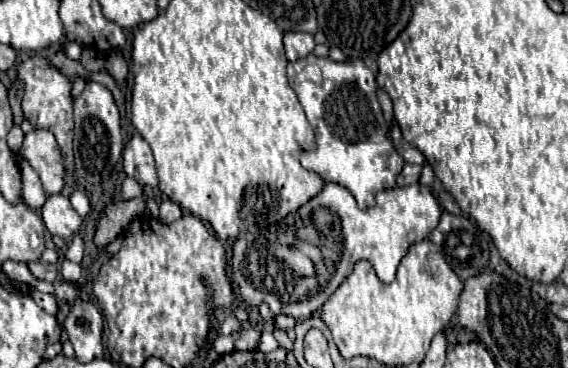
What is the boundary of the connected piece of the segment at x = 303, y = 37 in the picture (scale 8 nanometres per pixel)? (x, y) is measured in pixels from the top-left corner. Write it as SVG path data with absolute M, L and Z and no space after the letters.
M285 32L283 34L283 44L285 44L287 58L291 62L309 56L313 52L313 48L315 48L313 36L307 34L307 32Z

